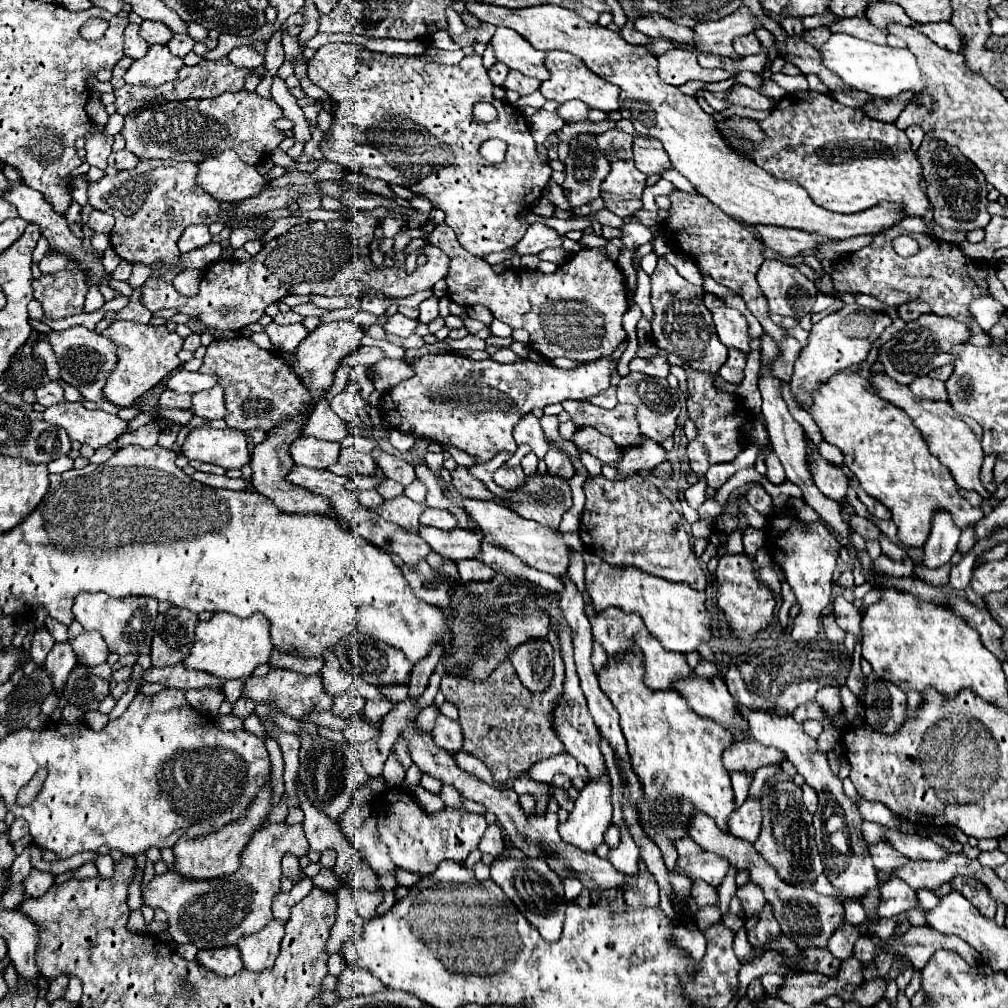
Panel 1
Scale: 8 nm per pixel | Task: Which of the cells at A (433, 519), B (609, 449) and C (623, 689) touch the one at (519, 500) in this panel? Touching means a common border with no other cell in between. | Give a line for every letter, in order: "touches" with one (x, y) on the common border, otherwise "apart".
A: apart
B: apart
C: apart

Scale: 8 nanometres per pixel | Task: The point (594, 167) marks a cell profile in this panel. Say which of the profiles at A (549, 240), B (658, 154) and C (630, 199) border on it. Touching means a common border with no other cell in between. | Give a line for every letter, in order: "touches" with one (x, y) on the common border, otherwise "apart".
A: apart
B: apart
C: touches (604, 179)

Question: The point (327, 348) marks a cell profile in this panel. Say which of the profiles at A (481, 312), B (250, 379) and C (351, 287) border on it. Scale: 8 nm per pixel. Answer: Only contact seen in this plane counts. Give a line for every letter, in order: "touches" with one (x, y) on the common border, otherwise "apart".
A: apart
B: touches (303, 384)
C: apart

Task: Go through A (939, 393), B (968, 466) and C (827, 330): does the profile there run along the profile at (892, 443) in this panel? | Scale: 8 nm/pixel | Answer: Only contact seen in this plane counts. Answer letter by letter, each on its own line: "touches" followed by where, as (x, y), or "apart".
A: apart
B: touches (917, 428)
C: touches (822, 384)

